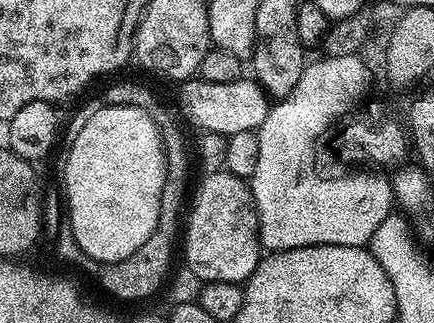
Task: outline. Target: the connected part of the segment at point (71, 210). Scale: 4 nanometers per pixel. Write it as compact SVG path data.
M104 104L98 106L90 118L86 118L86 126L82 126L82 130L78 130L78 134L71 137L70 143L72 149L64 160L64 196L68 199L66 217L71 224L71 239L77 249L80 247L90 259L97 260L97 265L122 262L130 258L130 254L134 254L134 250L138 250L138 246L142 246L158 226L162 190L168 173L168 160L164 157L164 140L160 136L160 127L152 121L152 113L149 109L139 108L136 104Z

